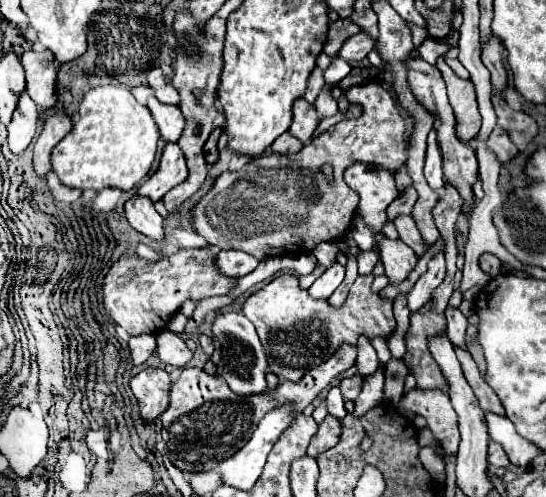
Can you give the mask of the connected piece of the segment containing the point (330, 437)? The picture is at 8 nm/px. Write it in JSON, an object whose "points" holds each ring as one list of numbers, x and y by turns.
{"points":[[328,414,320,424,318,424,318,432,312,436,310,446,308,446,308,454,310,456,318,456,320,452,332,448,334,444,338,444,340,438,340,420,334,418,332,414]]}

